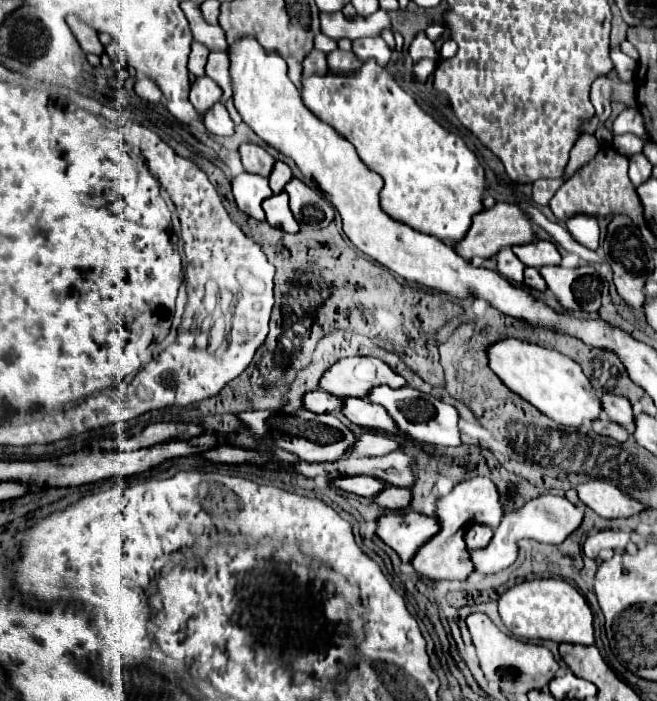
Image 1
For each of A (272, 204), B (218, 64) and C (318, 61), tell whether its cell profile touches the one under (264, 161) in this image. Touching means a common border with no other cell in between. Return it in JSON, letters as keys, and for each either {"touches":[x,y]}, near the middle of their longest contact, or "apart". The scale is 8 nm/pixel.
{"A":"apart","B":"apart","C":"apart"}

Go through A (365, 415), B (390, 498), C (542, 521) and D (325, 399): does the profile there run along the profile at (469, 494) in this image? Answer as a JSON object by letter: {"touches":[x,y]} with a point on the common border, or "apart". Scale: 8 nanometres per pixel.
{"A":"apart","B":"apart","C":{"touches":[500,522]},"D":"apart"}

